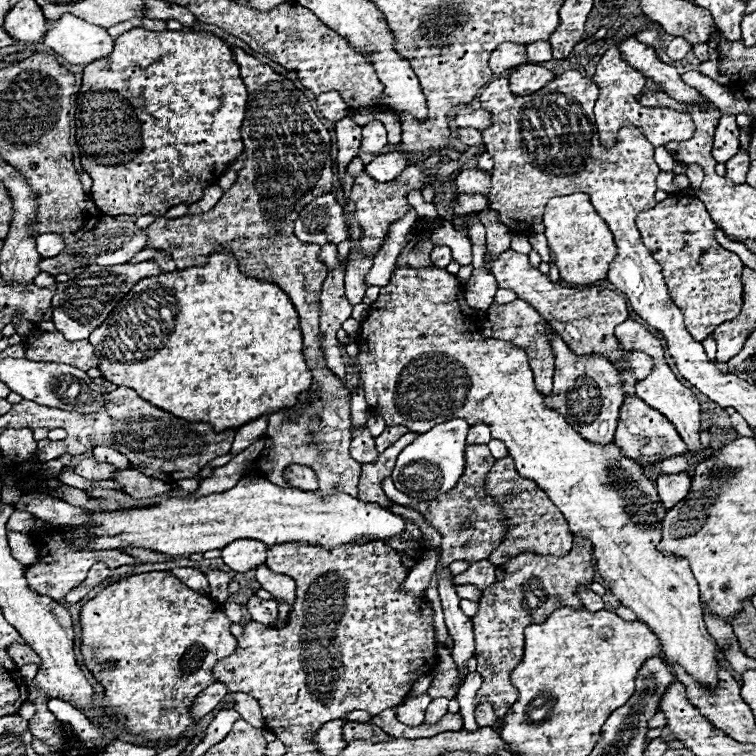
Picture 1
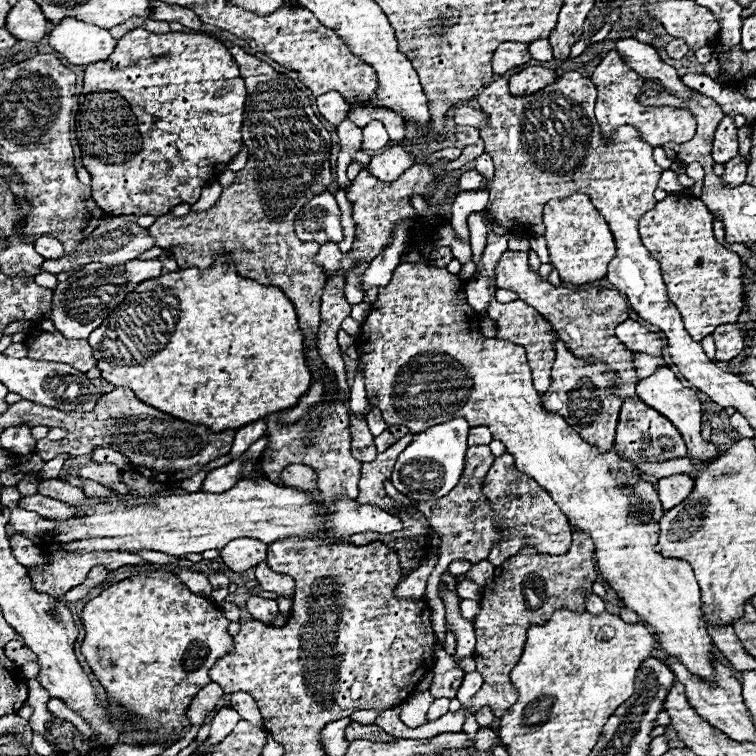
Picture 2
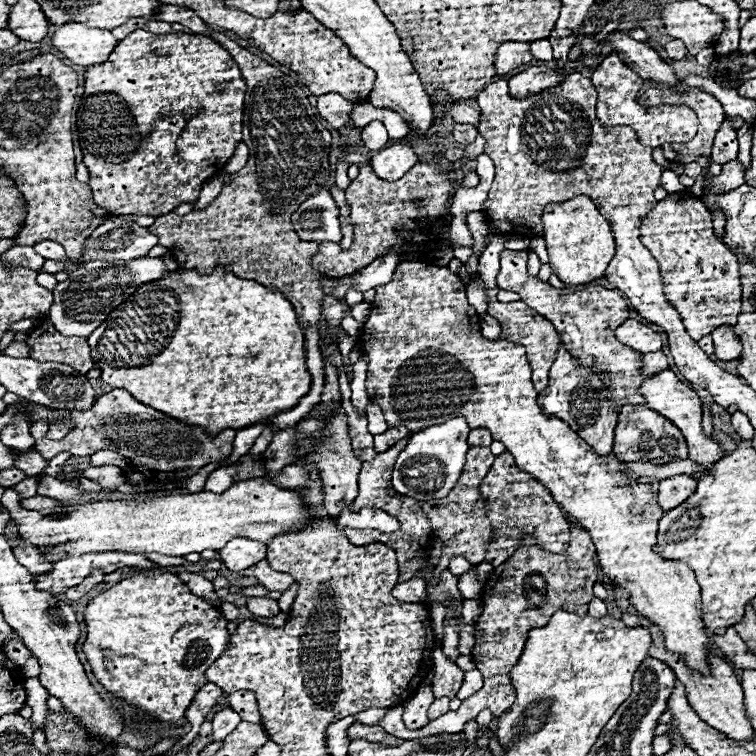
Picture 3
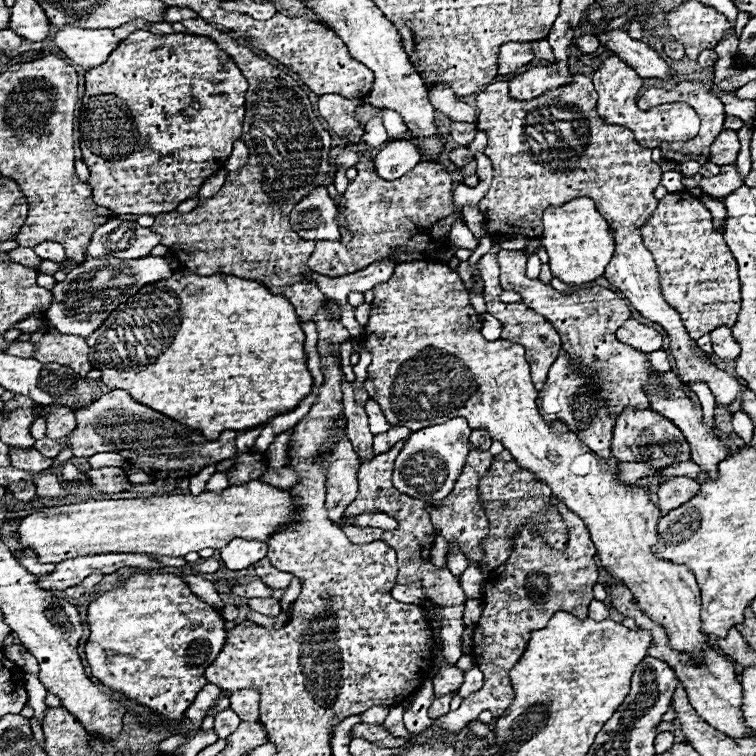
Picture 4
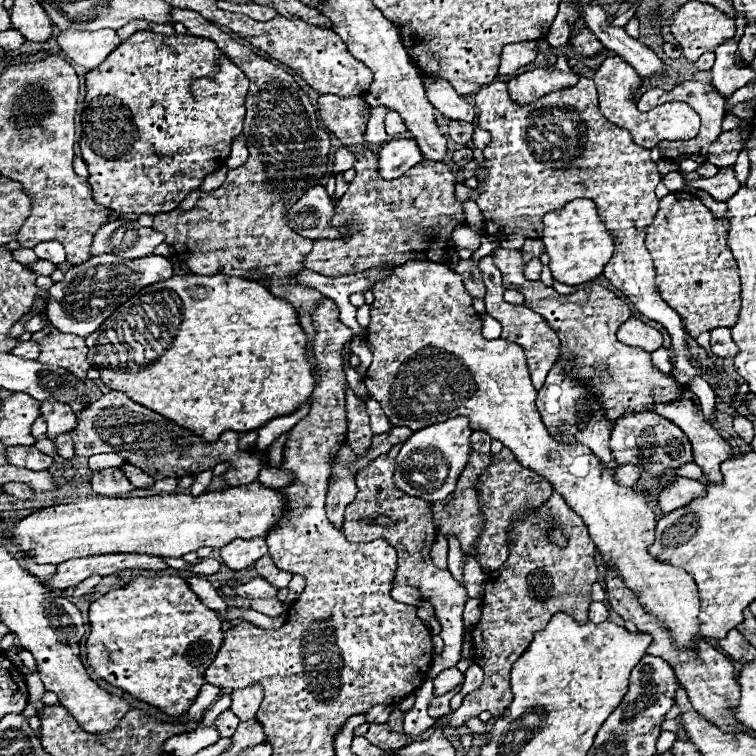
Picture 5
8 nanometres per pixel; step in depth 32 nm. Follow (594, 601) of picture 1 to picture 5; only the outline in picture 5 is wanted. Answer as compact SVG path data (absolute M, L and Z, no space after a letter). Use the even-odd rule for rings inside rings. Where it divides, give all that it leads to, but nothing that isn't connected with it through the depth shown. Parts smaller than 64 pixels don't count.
M592 602L592 604L590 604L590 620L592 620L594 624L606 622L606 620L608 620L608 608L606 608L604 604L600 604L600 602Z

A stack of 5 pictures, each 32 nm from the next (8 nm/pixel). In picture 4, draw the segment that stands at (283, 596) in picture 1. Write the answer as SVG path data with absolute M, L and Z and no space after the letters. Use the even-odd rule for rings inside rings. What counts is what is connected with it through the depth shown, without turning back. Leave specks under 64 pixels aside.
M260 560L260 562L256 562L256 576L258 578L262 578L270 588L274 588L274 590L278 590L278 588L286 588L288 584L290 584L290 580L292 580L292 574L290 572L278 572L272 564L270 564L270 560Z

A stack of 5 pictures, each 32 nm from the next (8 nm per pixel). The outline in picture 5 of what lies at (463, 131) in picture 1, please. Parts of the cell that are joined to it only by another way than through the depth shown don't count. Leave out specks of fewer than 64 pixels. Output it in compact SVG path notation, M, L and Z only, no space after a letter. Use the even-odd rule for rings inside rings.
M450 120L448 124L448 132L450 132L450 138L458 144L466 144L470 138L472 138L472 132L474 132L474 126L470 122L462 122L462 120Z

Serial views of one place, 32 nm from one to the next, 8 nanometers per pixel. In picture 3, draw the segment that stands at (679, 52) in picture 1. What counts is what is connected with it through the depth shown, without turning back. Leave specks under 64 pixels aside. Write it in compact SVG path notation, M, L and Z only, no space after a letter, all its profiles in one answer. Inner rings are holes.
M678 40L668 42L668 44L664 46L664 50L668 52L668 56L670 56L672 60L680 60L680 58L684 58L684 56L686 56L686 48L684 48L684 44L682 44L682 42L678 42Z

